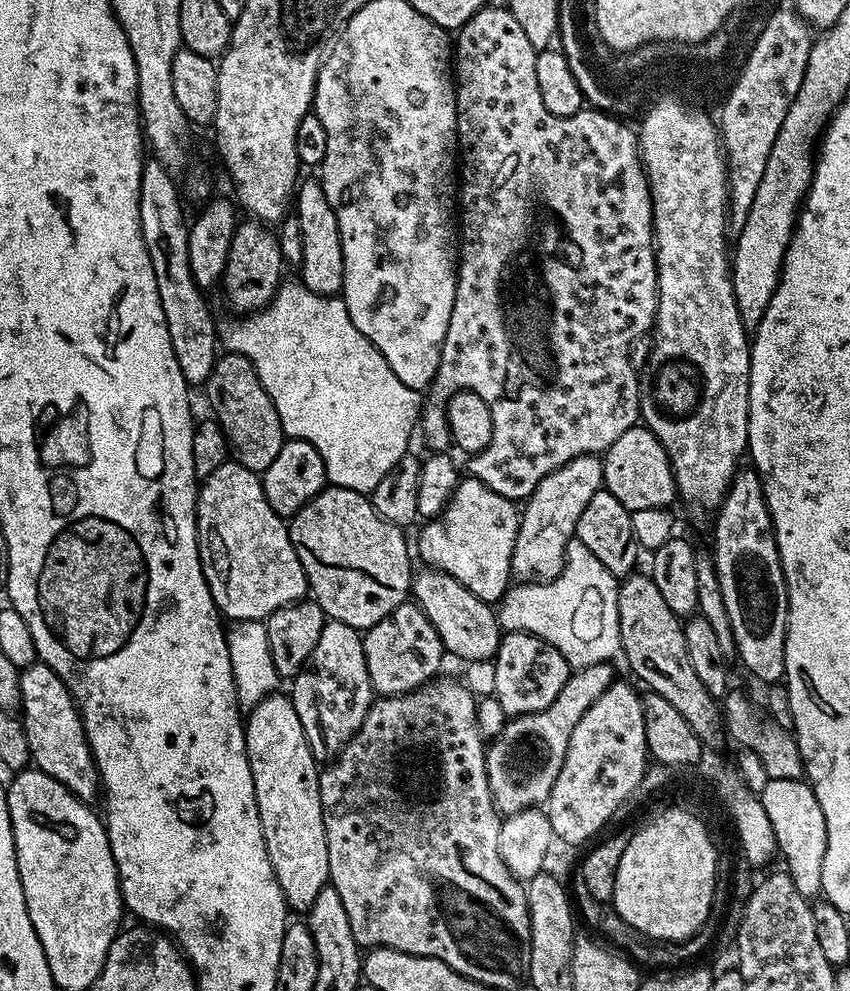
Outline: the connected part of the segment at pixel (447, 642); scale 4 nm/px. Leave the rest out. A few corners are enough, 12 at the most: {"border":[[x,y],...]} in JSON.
{"border":[[427,566],[411,595],[449,657],[491,661],[497,609]]}

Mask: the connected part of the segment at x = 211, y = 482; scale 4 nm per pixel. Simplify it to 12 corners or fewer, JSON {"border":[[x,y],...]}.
{"border":[[255,472],[196,494],[200,565],[229,621],[267,621],[308,579]]}

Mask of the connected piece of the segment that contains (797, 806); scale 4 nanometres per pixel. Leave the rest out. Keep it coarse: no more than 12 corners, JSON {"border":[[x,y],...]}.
{"border":[[805,779],[758,790],[798,892],[821,893],[826,818]]}

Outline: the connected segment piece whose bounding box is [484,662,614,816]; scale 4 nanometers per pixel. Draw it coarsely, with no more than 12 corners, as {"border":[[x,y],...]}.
{"border":[[611,663],[575,669],[484,754],[497,812],[547,801]]}

